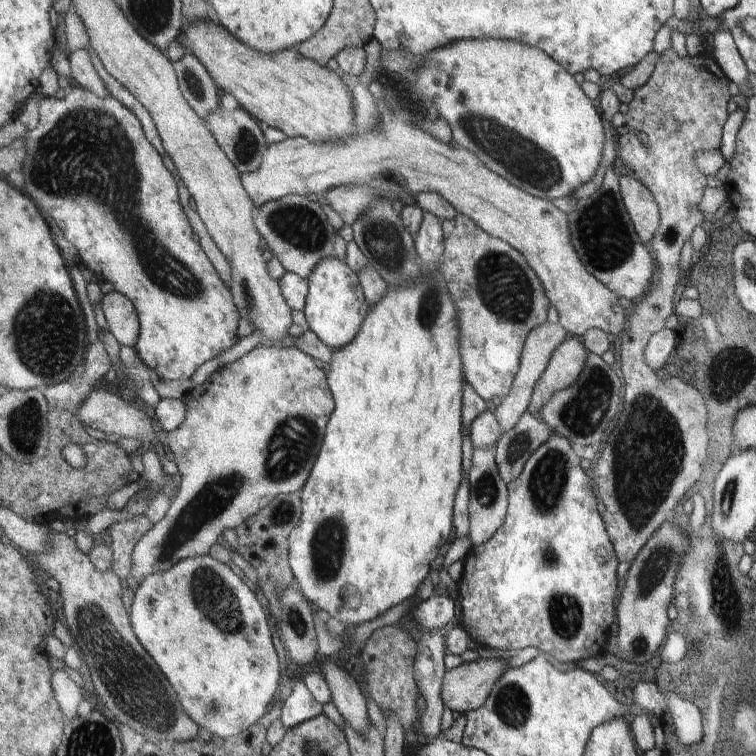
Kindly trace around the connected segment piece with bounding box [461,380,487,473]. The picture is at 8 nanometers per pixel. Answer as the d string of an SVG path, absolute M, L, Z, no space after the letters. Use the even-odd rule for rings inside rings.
M465 380L464 389L464 466L461 466L465 473L470 472L473 459L473 438L472 438L472 424L477 417L486 411L487 406L479 395L473 391L471 384Z

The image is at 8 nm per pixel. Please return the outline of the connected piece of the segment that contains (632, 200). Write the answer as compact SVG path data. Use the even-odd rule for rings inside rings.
M631 176L618 177L619 193L637 237L647 243L659 225L658 209L649 190Z

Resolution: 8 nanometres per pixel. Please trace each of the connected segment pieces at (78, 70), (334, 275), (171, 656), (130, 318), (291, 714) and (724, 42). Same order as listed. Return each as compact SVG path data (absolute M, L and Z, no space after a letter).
M88 49L77 50L70 55L72 65L72 78L79 83L80 87L92 91L99 98L109 98L111 90L103 82L103 78L97 73L96 67L91 61Z
M325 258L313 270L304 315L310 330L333 350L341 350L356 340L369 316L371 304L365 297L359 275L339 258Z
M205 555L183 560L174 565L173 569L167 570L167 573L163 575L153 574L145 582L141 582L139 590L135 592L130 620L142 646L152 655L161 671L172 683L183 707L188 711L189 716L199 724L199 727L225 741L230 737L238 736L241 732L251 728L251 726L257 725L257 722L260 722L261 718L264 718L270 712L277 698L275 694L277 686L281 682L281 662L279 662L279 654L277 654L275 644L273 644L273 632L271 632L271 626L267 622L267 614L265 614L265 610L263 610L263 606L259 602L259 596L255 596L255 592L227 564L221 564L215 558Z
M112 291L102 298L102 308L110 332L119 343L136 347L140 338L140 315L135 304L127 296Z
M302 680L294 681L290 696L282 707L282 724L286 730L295 728L311 718L316 718L323 713L323 704L311 694L307 684Z
M721 26L715 30L713 34L713 43L711 46L711 57L717 62L717 66L721 68L721 72L725 77L737 86L738 97L747 97L749 88L747 88L747 70L741 61L733 38L727 30L721 30Z

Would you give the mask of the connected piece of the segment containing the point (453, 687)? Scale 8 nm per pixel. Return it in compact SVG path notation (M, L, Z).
M501 658L478 659L447 671L443 685L445 705L461 715L484 706L497 678L506 670L506 663Z

